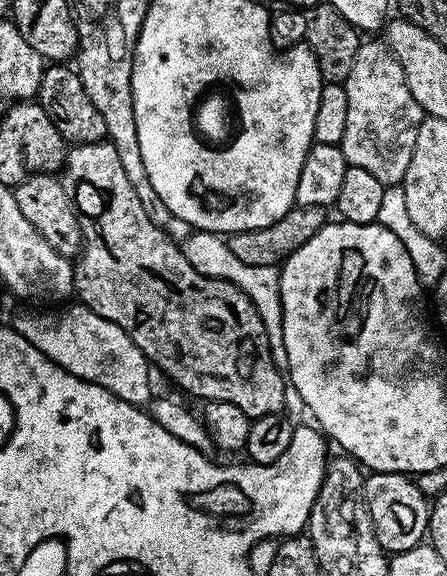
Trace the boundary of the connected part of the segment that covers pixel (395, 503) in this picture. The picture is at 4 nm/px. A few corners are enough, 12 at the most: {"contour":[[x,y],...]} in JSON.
{"contour":[[370,474],[365,500],[386,553],[426,538],[431,503],[408,474]]}

